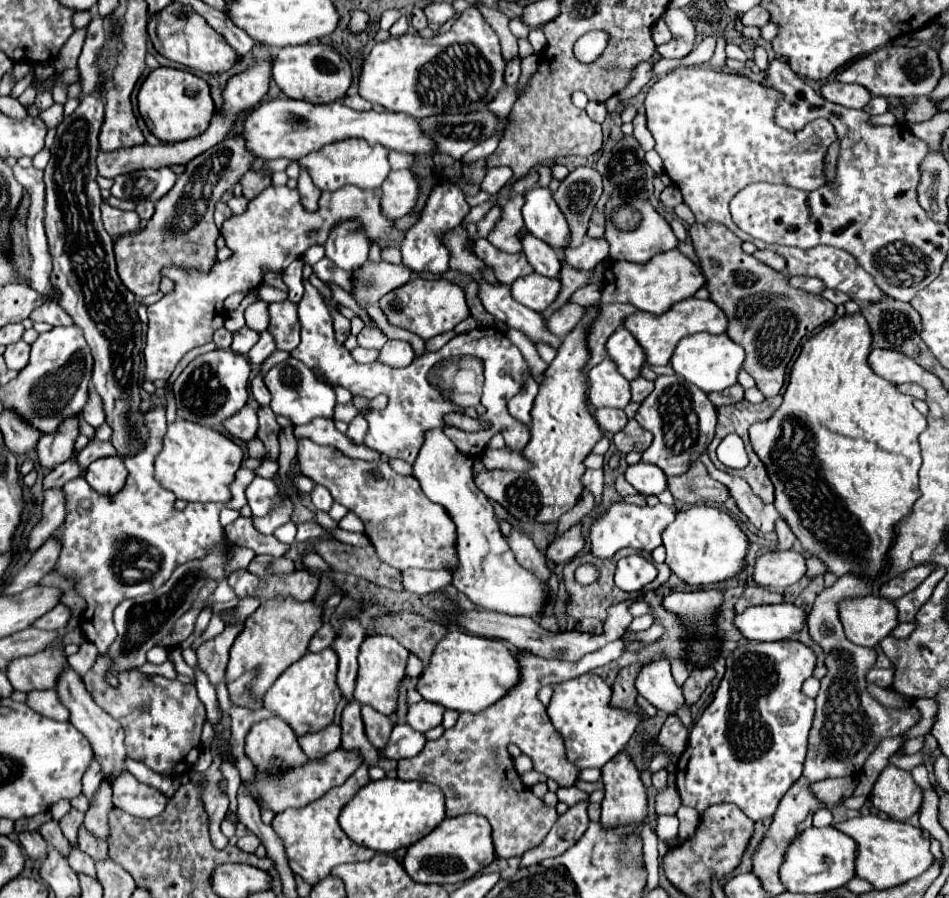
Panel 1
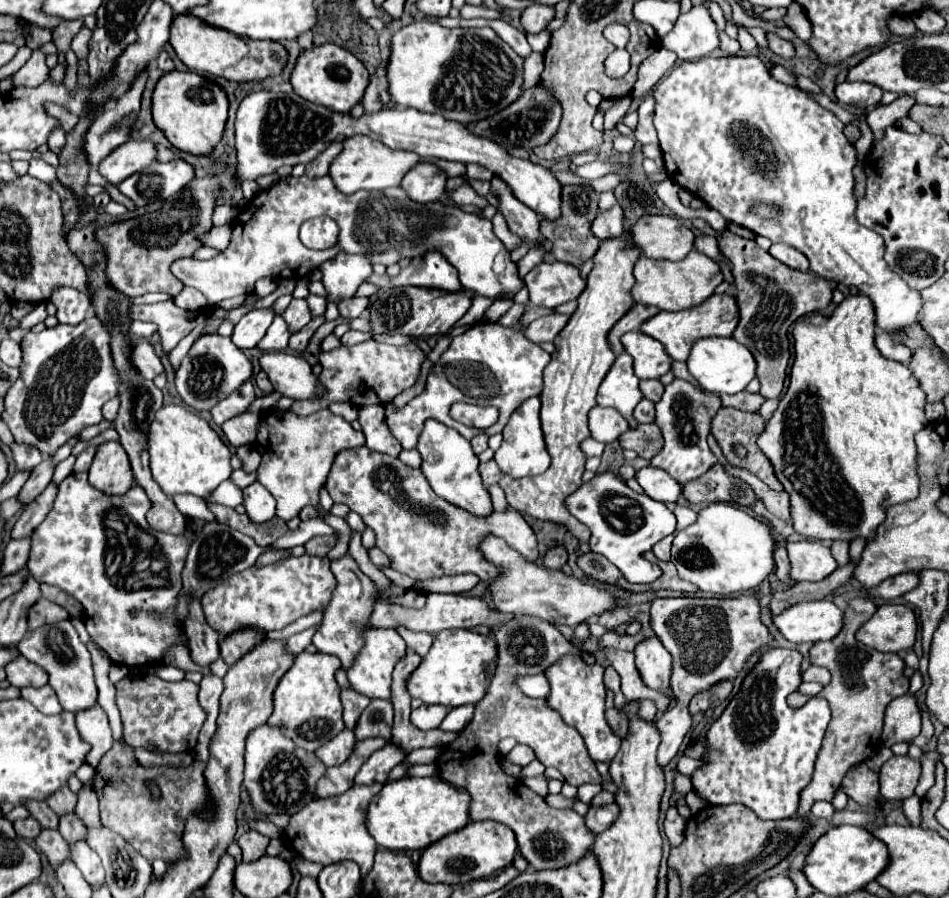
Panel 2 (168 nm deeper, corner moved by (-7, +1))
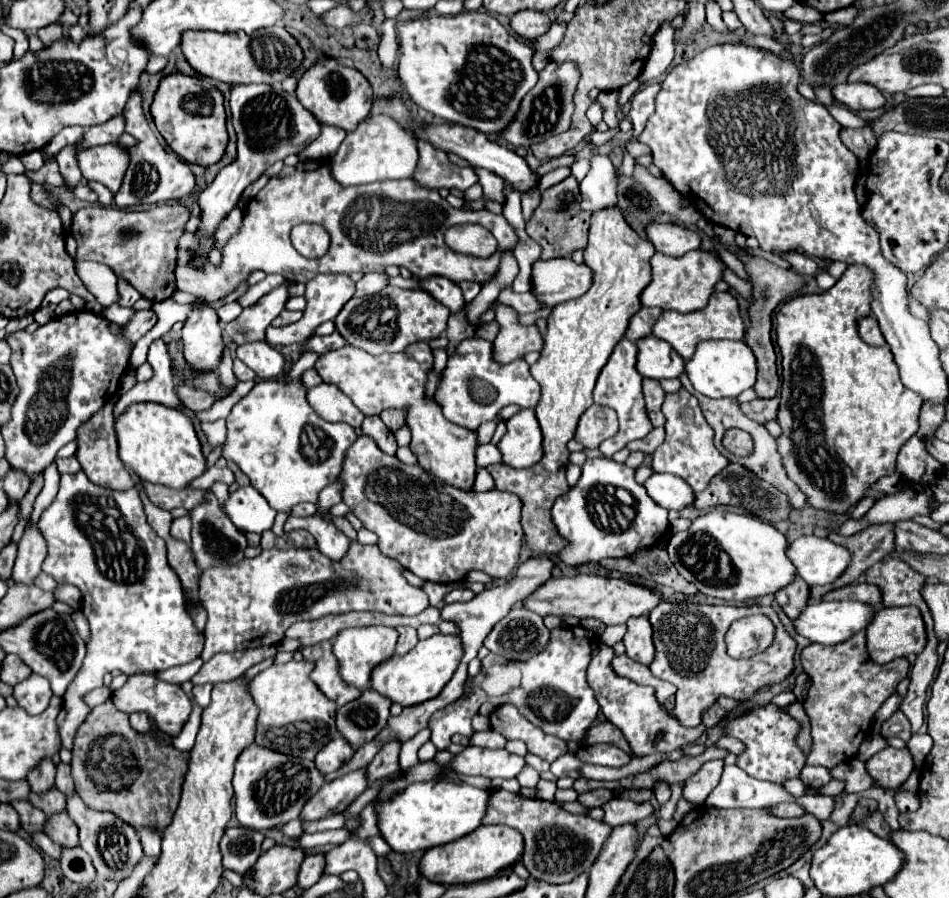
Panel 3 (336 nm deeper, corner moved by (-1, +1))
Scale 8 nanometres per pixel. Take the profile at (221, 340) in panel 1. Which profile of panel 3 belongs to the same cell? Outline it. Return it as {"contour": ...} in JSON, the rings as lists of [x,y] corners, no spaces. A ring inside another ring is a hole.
{"contour":[[[232,302],[232,304],[226,304],[226,306],[222,306],[222,308],[218,310],[218,318],[220,318],[222,324],[228,324],[228,322],[232,322],[234,318],[238,318],[240,312],[242,312],[242,306],[240,306],[238,302]]]}

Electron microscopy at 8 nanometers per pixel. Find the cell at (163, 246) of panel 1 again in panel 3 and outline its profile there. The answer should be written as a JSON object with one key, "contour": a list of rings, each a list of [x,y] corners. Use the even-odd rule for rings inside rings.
{"contour":[[[162,204],[142,212],[130,212],[110,206],[86,206],[74,214],[72,236],[78,244],[76,260],[106,264],[116,276],[124,278],[144,298],[162,302],[176,292],[176,258],[178,240],[190,220],[190,210],[182,204]]]}

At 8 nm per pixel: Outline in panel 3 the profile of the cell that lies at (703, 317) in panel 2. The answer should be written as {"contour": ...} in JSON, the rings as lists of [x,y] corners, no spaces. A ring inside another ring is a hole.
{"contour":[[[714,292],[708,306],[690,314],[682,314],[676,310],[666,310],[662,312],[660,320],[652,326],[652,334],[664,342],[668,342],[684,360],[688,360],[694,354],[694,348],[702,340],[718,340],[718,338],[728,338],[728,340],[742,340],[744,336],[744,320],[740,316],[740,308],[736,298],[730,292]]]}

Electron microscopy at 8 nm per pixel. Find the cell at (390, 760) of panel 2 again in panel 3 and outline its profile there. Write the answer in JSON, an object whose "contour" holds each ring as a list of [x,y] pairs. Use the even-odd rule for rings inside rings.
{"contour":[[[364,768],[348,772],[342,778],[324,784],[324,788],[320,788],[320,792],[316,792],[316,796],[306,802],[300,816],[302,820],[318,820],[324,816],[338,814],[348,804],[352,804],[366,790],[366,786],[368,776],[364,776]]]}

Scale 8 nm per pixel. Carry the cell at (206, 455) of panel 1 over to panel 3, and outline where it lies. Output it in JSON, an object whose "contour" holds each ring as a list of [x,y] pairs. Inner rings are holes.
{"contour":[[[156,402],[132,404],[118,420],[118,450],[126,468],[152,484],[164,484],[168,488],[186,488],[194,478],[206,472],[206,458],[202,454],[200,440],[192,426],[192,420],[178,408],[170,408]]]}

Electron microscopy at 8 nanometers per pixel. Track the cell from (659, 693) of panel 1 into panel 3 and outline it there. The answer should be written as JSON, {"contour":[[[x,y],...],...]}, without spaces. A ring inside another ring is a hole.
{"contour":[[[648,616],[630,618],[626,626],[628,632],[622,640],[626,646],[626,654],[644,666],[650,666],[654,660],[654,644],[652,644],[652,626],[648,622]]]}

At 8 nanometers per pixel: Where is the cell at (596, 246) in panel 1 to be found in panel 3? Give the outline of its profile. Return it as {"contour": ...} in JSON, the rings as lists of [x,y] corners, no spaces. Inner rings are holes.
{"contour":[[[594,156],[590,160],[592,168],[588,176],[580,182],[582,208],[590,214],[616,206],[616,168],[608,156]]]}

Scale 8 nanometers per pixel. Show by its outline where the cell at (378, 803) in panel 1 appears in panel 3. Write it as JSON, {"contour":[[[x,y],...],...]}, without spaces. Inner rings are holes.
{"contour":[[[452,780],[412,782],[376,808],[378,830],[394,852],[428,850],[476,830],[484,816],[486,800],[488,792],[470,784],[458,784]]]}

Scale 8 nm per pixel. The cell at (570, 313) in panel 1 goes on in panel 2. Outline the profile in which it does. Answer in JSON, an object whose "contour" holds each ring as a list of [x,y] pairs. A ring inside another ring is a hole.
{"contour":[[[548,314],[548,316],[542,316],[534,322],[530,322],[522,332],[534,344],[552,342],[556,338],[556,334],[566,326],[566,320],[568,320],[568,316],[564,316],[564,314]]]}

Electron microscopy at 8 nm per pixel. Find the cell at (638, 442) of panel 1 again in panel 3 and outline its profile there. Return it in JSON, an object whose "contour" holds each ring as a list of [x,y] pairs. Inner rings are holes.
{"contour":[[[654,428],[648,436],[630,442],[626,448],[630,452],[644,452],[644,454],[652,454],[664,440],[664,428]]]}

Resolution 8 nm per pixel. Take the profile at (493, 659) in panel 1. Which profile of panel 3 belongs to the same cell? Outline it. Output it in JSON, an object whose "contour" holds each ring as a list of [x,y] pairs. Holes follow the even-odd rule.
{"contour":[[[434,634],[428,640],[420,640],[414,650],[406,656],[392,656],[386,662],[378,664],[372,672],[372,690],[390,698],[392,702],[400,702],[404,706],[414,706],[424,700],[436,698],[444,684],[452,678],[464,654],[464,644],[458,636],[450,634]]]}

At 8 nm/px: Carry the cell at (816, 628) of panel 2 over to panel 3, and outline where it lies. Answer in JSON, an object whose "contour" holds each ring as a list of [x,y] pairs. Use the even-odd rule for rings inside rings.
{"contour":[[[812,602],[796,620],[796,632],[810,642],[840,644],[854,632],[866,628],[874,608],[862,602]]]}

